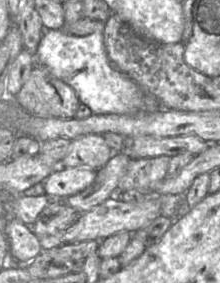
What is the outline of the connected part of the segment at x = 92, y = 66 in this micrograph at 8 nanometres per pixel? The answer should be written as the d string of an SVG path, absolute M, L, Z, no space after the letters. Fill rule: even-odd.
M103 28L87 36L75 36L63 29L45 30L33 55L35 65L47 68L56 78L70 85L76 92L80 103L88 106L94 114L144 114L163 110L161 102L152 94L142 89L127 75L114 69L107 57L103 39Z

